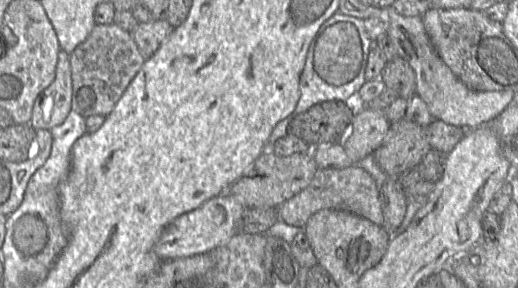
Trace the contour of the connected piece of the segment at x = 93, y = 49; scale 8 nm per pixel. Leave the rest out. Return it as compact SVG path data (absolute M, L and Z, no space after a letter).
M96 24L88 38L70 54L72 78L71 110L77 112L85 119L93 115L108 116L145 61L130 32L121 29L115 24Z

